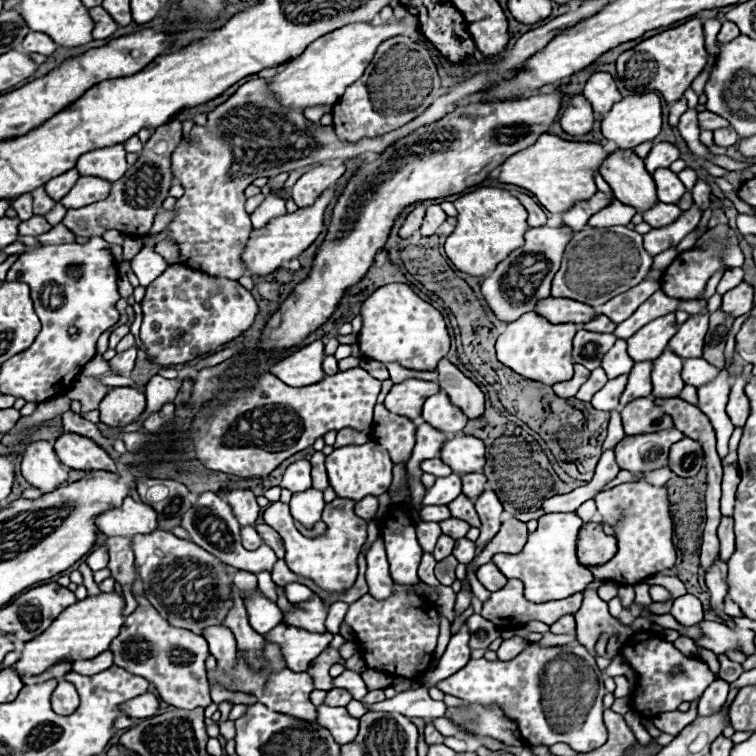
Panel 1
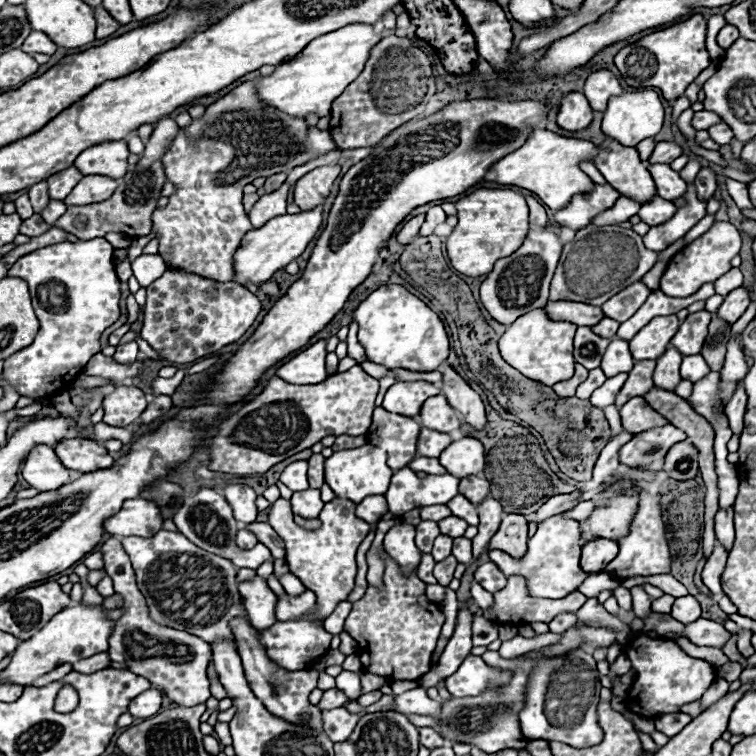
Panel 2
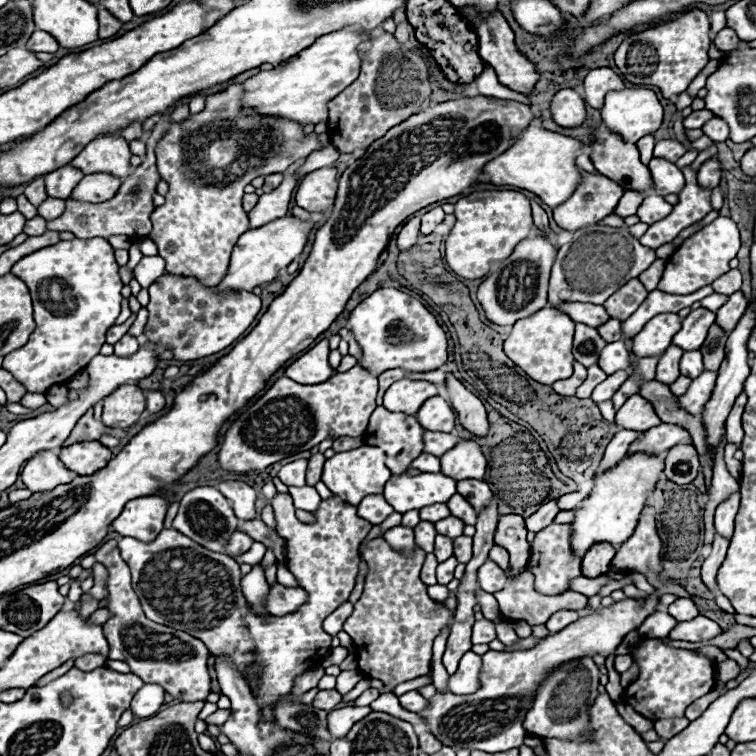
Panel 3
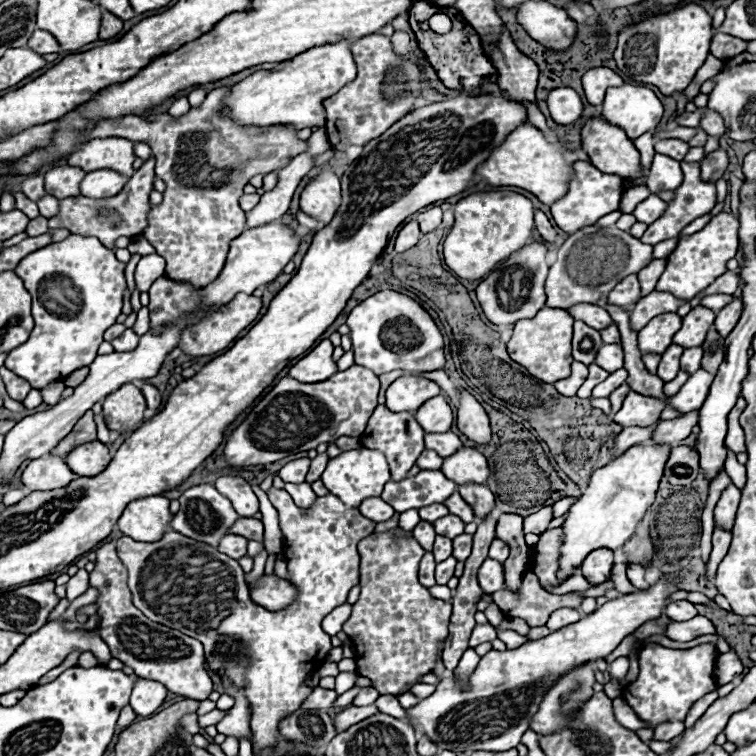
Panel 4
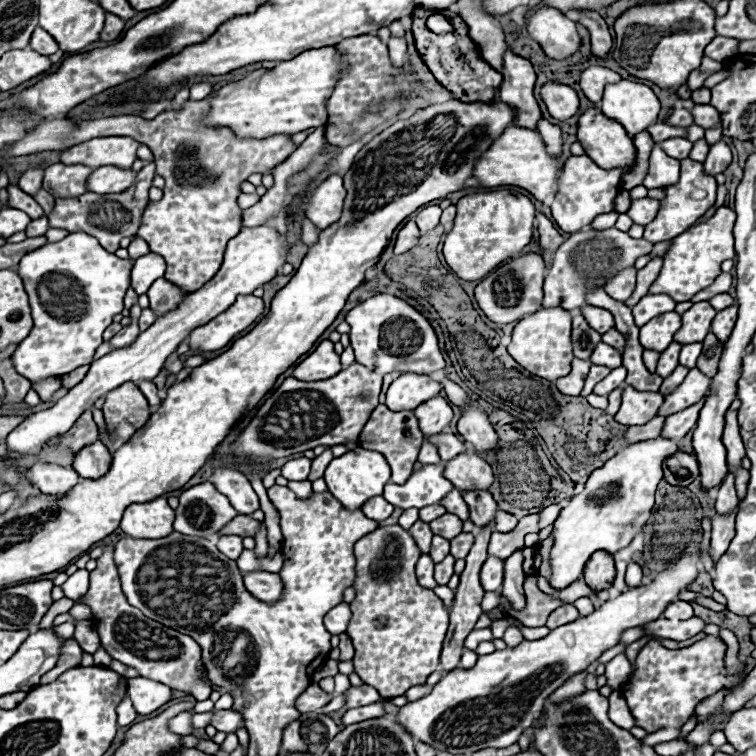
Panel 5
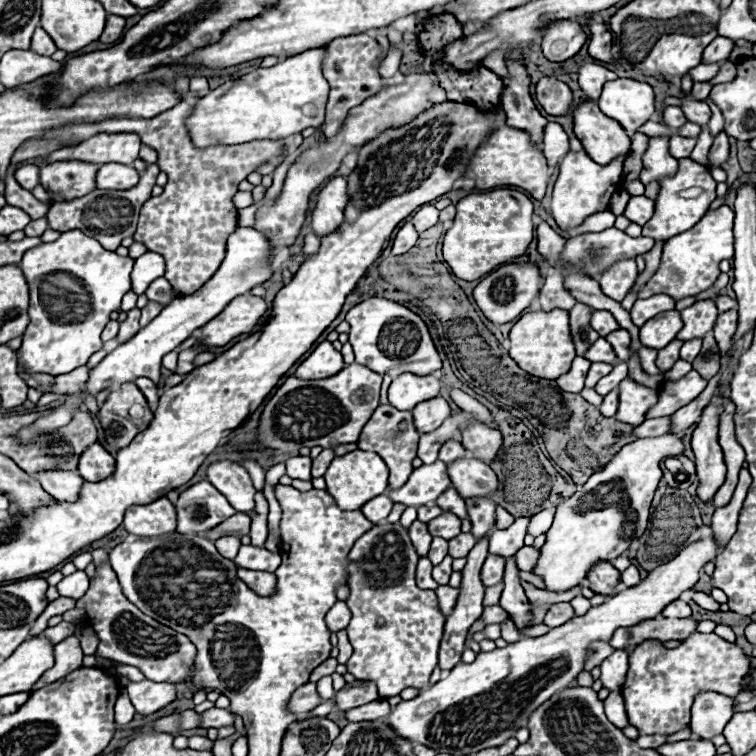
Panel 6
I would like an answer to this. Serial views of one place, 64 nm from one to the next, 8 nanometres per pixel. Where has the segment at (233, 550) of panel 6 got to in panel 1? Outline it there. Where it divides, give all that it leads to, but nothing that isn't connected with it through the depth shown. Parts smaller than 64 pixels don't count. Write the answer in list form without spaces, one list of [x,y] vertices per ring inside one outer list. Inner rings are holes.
[[[246,526],[242,528],[242,546],[248,548],[248,550],[256,550],[264,544],[264,540],[260,538],[260,534],[256,532],[254,526]]]

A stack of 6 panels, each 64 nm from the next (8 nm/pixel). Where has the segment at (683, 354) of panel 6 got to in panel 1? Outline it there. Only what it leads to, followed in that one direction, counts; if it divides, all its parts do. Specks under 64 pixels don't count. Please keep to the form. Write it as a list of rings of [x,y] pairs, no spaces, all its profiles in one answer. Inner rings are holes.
[[[688,358],[684,360],[684,370],[682,370],[682,378],[686,384],[692,384],[696,388],[708,384],[714,380],[714,376],[718,376],[718,368],[712,366],[710,362],[706,362],[704,358]]]

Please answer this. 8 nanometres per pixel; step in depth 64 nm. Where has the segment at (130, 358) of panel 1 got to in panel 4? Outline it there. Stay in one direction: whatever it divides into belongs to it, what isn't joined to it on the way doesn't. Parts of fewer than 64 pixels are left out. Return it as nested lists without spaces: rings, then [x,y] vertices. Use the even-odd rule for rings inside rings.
[[[128,328],[120,338],[116,338],[116,340],[112,342],[112,346],[114,346],[116,352],[130,352],[130,350],[134,350],[134,348],[138,346],[138,340],[140,340],[140,338],[134,334],[134,330]]]

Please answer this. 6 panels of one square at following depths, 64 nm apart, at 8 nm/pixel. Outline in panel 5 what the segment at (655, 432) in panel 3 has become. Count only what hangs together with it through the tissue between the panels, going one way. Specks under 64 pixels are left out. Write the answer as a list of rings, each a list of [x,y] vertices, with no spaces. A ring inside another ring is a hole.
[[[704,400],[698,402],[698,406],[694,404],[694,406],[686,408],[686,410],[682,410],[682,412],[676,412],[676,414],[668,416],[666,422],[664,422],[664,428],[662,428],[660,436],[668,438],[668,440],[680,440],[680,438],[684,438],[696,426],[698,412],[700,412],[702,404],[704,404]]]

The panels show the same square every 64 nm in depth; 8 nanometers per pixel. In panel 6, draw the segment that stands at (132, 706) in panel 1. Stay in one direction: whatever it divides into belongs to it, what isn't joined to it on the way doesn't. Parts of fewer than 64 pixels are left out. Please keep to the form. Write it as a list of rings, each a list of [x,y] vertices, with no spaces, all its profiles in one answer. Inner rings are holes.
[[[140,680],[140,682],[130,682],[126,686],[126,692],[136,708],[138,714],[148,716],[176,700],[176,688],[174,684],[166,682],[152,682],[152,680]]]

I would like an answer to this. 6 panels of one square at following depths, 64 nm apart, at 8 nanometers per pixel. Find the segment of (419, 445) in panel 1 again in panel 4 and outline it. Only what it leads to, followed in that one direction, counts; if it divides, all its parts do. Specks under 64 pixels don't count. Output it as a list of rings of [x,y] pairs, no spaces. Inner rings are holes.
[[[442,432],[442,434],[426,434],[424,436],[426,440],[426,448],[428,450],[434,450],[438,452],[442,458],[454,454],[460,446],[462,446],[462,440],[454,434],[454,432]]]

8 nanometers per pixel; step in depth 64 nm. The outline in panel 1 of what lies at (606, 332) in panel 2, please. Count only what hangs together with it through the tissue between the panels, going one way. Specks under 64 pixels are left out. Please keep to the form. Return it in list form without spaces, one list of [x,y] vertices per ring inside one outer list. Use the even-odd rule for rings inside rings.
[[[598,314],[596,318],[592,318],[590,322],[586,324],[580,324],[580,328],[588,330],[588,332],[614,332],[616,324],[610,322],[610,318],[606,318],[604,314]]]

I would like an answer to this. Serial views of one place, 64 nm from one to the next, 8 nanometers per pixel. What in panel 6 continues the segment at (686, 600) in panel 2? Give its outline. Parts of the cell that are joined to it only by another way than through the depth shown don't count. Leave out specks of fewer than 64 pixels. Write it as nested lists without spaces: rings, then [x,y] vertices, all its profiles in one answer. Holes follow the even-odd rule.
[[[674,600],[672,604],[668,604],[662,610],[662,616],[666,616],[666,618],[686,618],[686,616],[692,616],[692,610],[690,610],[690,606],[686,602]]]

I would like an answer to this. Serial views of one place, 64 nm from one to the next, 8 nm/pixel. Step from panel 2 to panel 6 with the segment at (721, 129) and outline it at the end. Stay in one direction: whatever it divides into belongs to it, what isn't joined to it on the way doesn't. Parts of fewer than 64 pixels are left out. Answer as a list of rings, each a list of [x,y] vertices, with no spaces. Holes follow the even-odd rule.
[[[684,98],[684,104],[682,104],[682,110],[686,112],[686,118],[694,124],[700,124],[700,126],[706,126],[710,122],[710,116],[712,116],[712,110],[710,106],[704,102],[698,102],[698,100],[686,100]]]

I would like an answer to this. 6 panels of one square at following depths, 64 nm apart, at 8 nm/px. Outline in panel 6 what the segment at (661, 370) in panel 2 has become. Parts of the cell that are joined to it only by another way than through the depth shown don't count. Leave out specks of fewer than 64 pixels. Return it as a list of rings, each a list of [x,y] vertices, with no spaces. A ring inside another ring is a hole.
[[[672,340],[666,348],[662,348],[662,352],[658,352],[658,358],[656,358],[656,366],[662,370],[662,372],[668,372],[678,360],[678,352],[682,348],[682,342],[680,340]]]

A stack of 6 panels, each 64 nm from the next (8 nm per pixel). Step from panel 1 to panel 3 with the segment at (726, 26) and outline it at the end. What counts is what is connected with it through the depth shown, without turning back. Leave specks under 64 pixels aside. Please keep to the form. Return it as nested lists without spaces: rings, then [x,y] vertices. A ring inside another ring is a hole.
[[[724,28],[714,38],[714,44],[716,44],[718,50],[722,50],[726,54],[726,52],[732,52],[738,46],[738,36],[736,36],[736,32],[732,28]]]

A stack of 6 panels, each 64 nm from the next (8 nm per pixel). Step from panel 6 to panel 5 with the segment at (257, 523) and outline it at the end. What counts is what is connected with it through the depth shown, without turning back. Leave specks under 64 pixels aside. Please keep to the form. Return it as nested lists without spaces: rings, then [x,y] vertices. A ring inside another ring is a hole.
[[[262,522],[260,532],[258,532],[258,536],[254,540],[256,540],[256,548],[254,548],[256,556],[258,558],[264,558],[268,554],[268,542],[266,542],[266,526],[264,526],[264,522]]]

